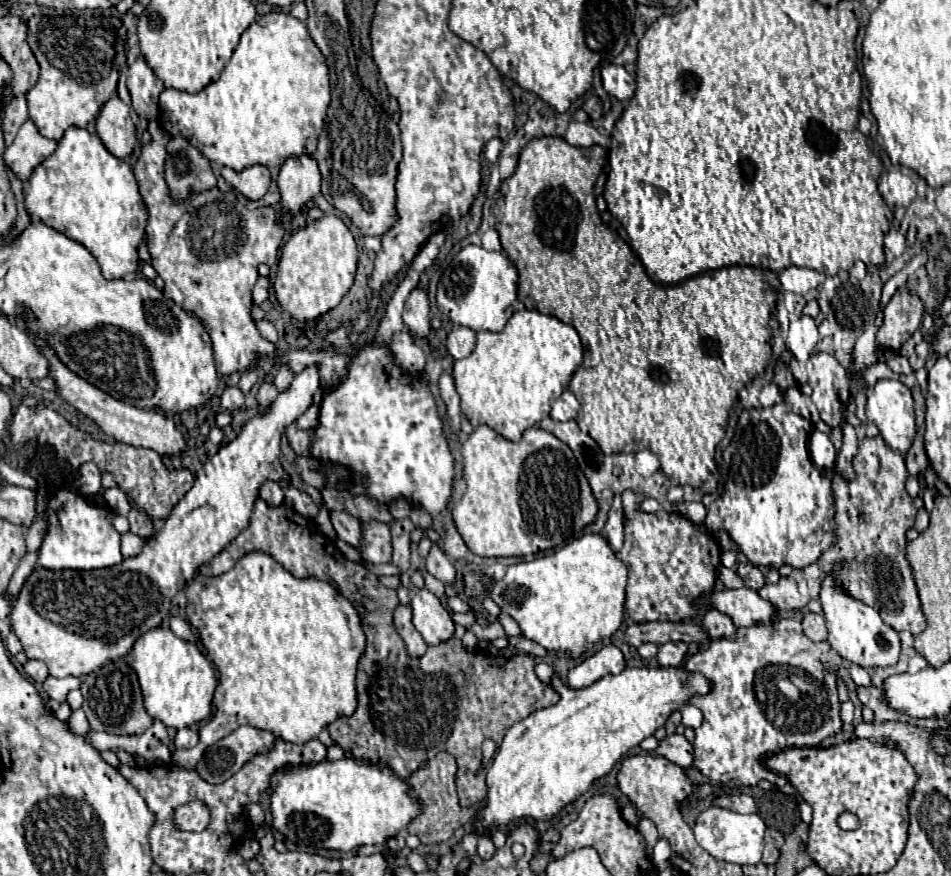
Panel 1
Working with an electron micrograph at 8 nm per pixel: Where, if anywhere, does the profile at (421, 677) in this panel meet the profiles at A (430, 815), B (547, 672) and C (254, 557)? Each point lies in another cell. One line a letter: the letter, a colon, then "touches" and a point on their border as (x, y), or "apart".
A: touches (454, 777)
B: touches (540, 679)
C: touches (331, 587)

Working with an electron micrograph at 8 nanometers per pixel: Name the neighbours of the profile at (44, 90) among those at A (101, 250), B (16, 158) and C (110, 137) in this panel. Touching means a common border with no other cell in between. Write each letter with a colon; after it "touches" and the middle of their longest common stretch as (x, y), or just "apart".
A: touches (70, 127)
B: touches (40, 133)
C: touches (101, 107)

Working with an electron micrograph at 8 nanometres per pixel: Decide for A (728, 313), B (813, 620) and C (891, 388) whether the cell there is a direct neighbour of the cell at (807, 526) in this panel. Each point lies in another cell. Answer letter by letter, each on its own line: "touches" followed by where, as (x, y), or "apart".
A: touches (719, 475)
B: apart
C: apart

